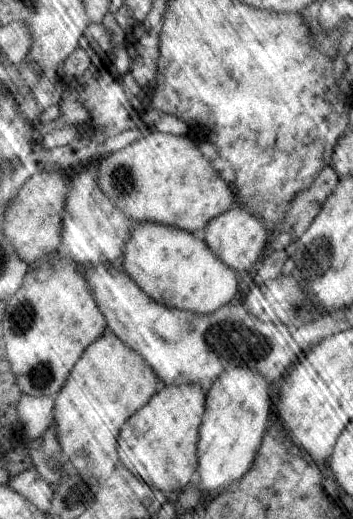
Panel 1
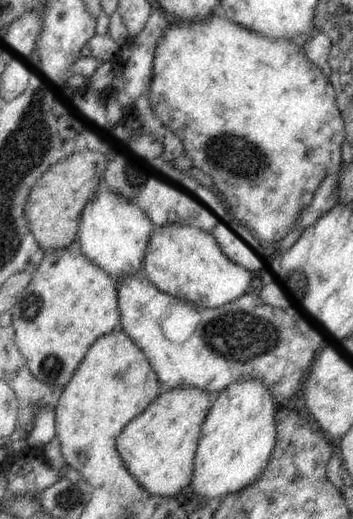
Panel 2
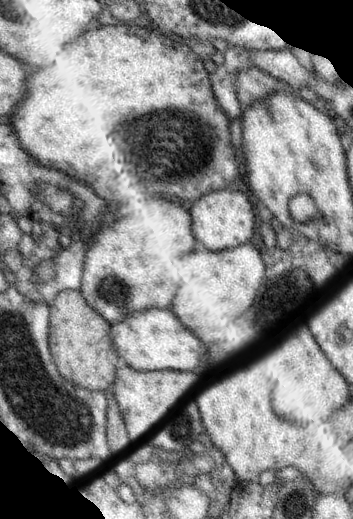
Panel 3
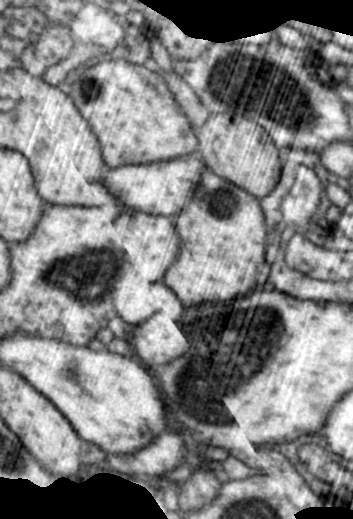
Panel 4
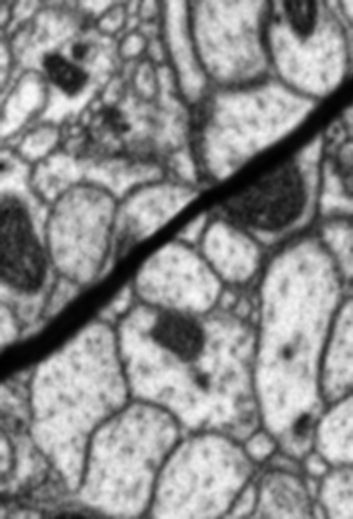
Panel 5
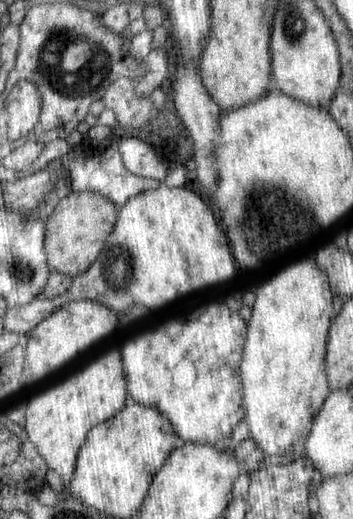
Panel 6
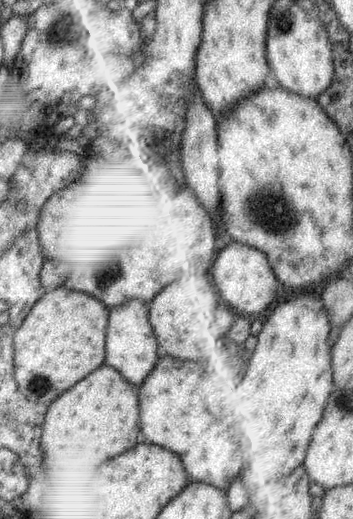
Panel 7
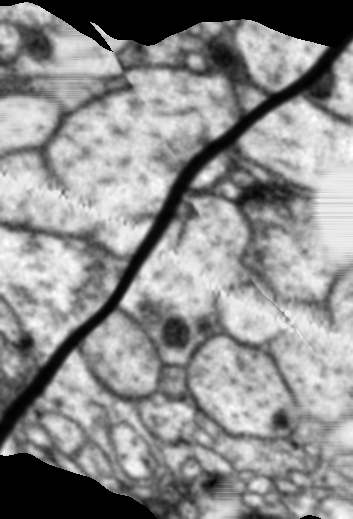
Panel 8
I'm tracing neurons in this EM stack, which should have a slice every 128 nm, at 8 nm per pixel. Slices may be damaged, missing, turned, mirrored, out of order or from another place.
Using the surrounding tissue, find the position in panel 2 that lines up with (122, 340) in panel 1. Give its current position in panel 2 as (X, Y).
(130, 331)

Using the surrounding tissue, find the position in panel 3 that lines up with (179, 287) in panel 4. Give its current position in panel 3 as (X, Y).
(190, 236)

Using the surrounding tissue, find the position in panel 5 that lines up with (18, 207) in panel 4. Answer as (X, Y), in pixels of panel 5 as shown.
(146, 420)

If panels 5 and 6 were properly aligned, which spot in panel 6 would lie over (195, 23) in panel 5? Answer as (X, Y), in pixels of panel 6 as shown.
(195, 28)

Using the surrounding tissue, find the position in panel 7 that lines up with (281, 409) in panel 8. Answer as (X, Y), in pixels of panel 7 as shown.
(45, 383)

